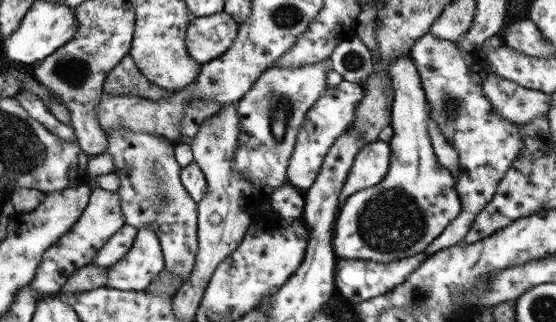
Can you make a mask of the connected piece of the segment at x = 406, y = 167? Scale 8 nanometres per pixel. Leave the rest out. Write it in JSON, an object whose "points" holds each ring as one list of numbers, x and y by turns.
{"points":[[410,55,395,58,392,63,389,78,393,80,395,99,391,113,393,137,389,141,392,150,389,173,377,186,359,190,340,205,332,231,334,253,338,258,389,263,418,255,431,246,461,212,461,198,456,190,456,178,443,167,432,146,428,132,428,103,418,69]]}

